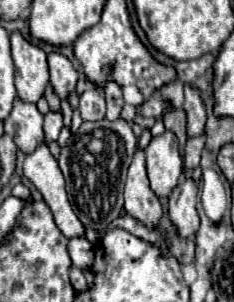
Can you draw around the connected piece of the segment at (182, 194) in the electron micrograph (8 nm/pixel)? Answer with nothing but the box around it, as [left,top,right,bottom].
[169,178,199,238]

